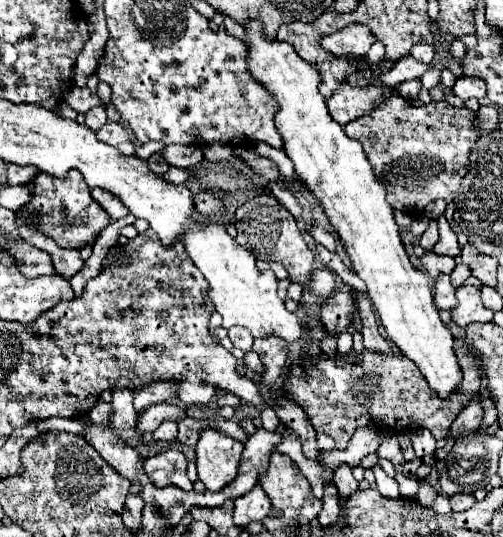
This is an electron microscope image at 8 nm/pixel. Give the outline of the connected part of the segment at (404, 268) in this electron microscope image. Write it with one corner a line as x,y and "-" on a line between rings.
248,20
244,24
244,32
246,32
244,44
248,48
248,54
246,54
248,72
258,84
262,84
274,96
274,100
278,104
278,110
274,114
274,122
276,122
276,128
284,140
282,150
294,162
296,176
318,198
318,202
322,204
334,232
344,242
346,254
352,262
352,270
366,282
368,298
374,304
374,308
378,310
382,326
388,332
388,338
394,342
394,346
404,356
408,356
418,366
422,376
428,380
430,388
440,398
448,398
462,382
462,368
460,368
456,352
454,352
454,336
440,320
438,308
434,304
434,294
432,294
432,284
430,284
428,274
418,270
410,262
410,256
406,254
406,248
400,240
398,224
394,220
394,210
386,200
386,188
380,182
376,182
372,166
362,150
362,144
358,140
348,138
344,128
332,120
328,106
326,106
326,100
322,98
322,94
318,90
322,76
318,74
318,70
314,66
310,66
306,60
302,60
298,56
294,46
290,46
288,42
280,42
280,40
268,40
264,34
264,22
262,20

